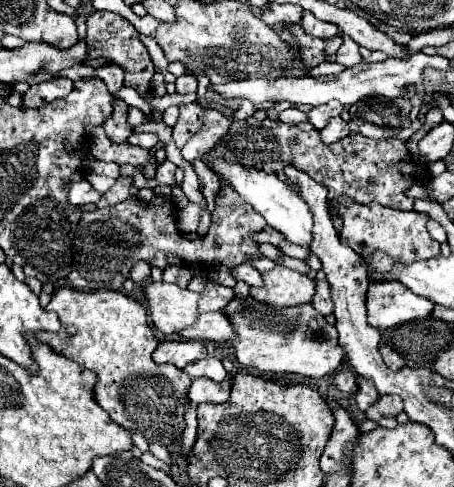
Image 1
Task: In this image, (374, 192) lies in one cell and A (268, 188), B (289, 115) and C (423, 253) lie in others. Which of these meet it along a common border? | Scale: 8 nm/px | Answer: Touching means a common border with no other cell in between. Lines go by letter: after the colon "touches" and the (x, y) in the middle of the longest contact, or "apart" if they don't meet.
A: touches (254, 168)
B: touches (293, 123)
C: touches (382, 205)

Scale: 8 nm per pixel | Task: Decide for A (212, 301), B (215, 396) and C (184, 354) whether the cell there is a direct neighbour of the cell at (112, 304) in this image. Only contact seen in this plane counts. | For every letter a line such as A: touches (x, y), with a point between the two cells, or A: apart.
A: apart
B: touches (188, 390)
C: touches (164, 363)

